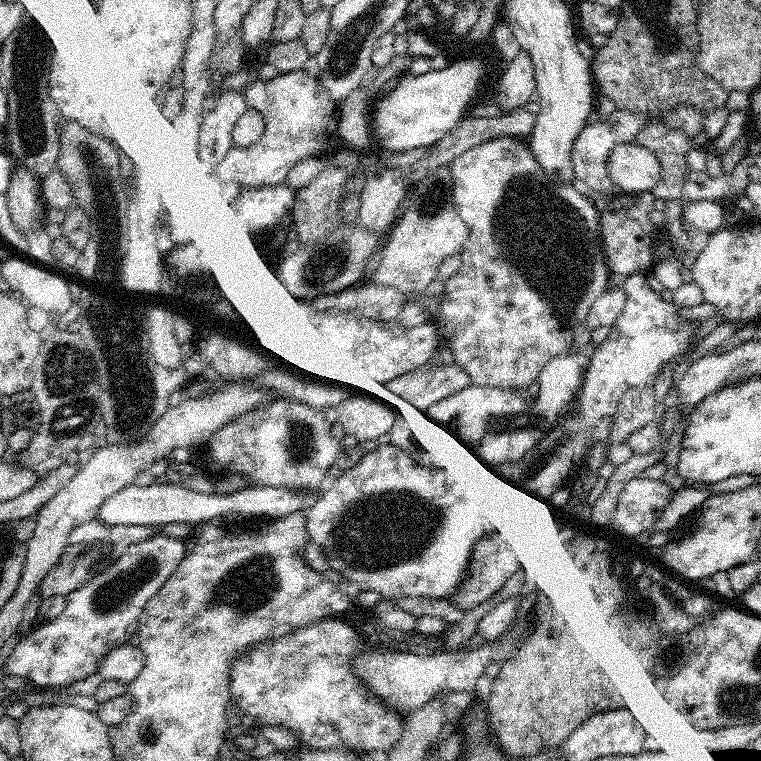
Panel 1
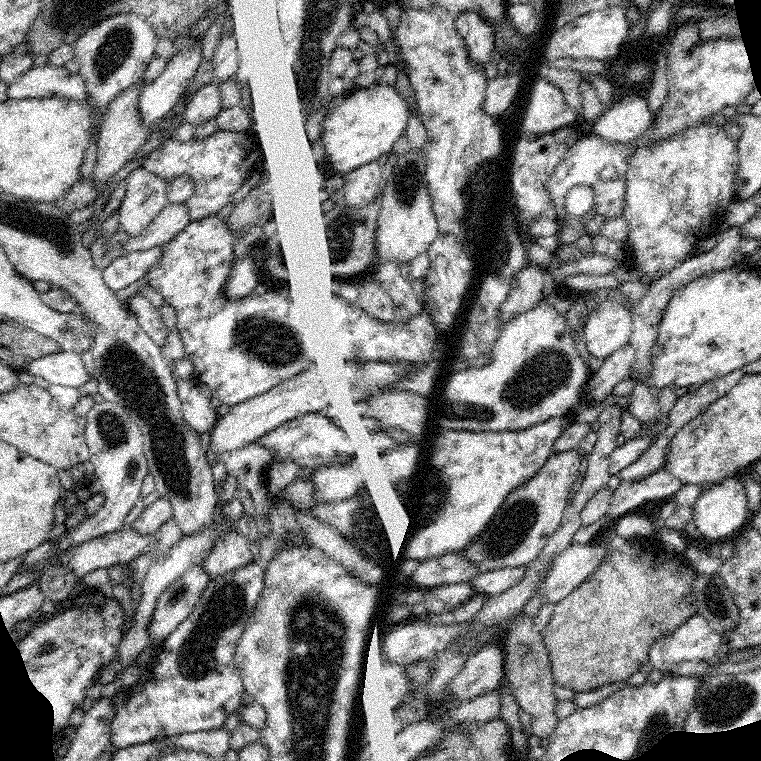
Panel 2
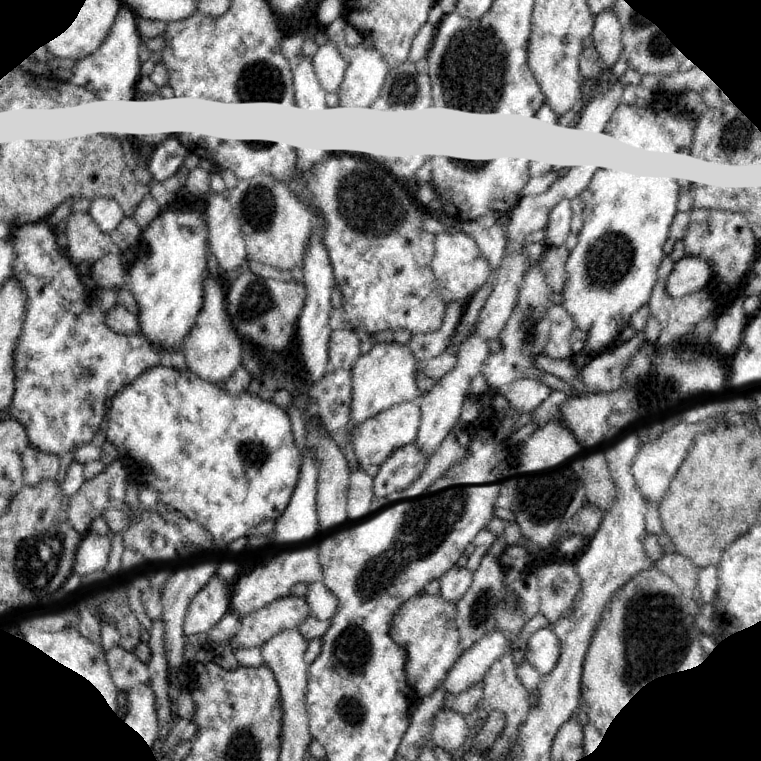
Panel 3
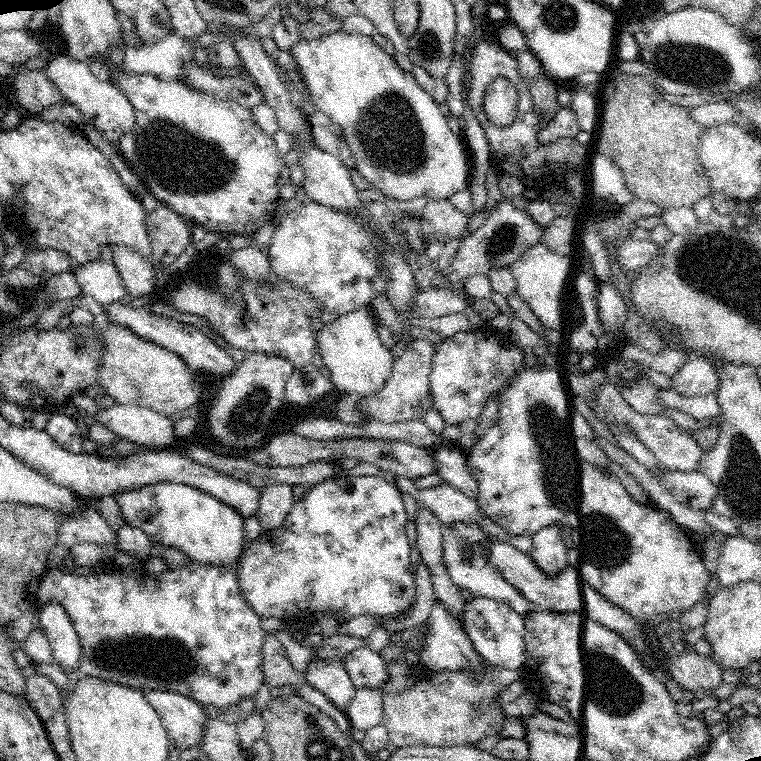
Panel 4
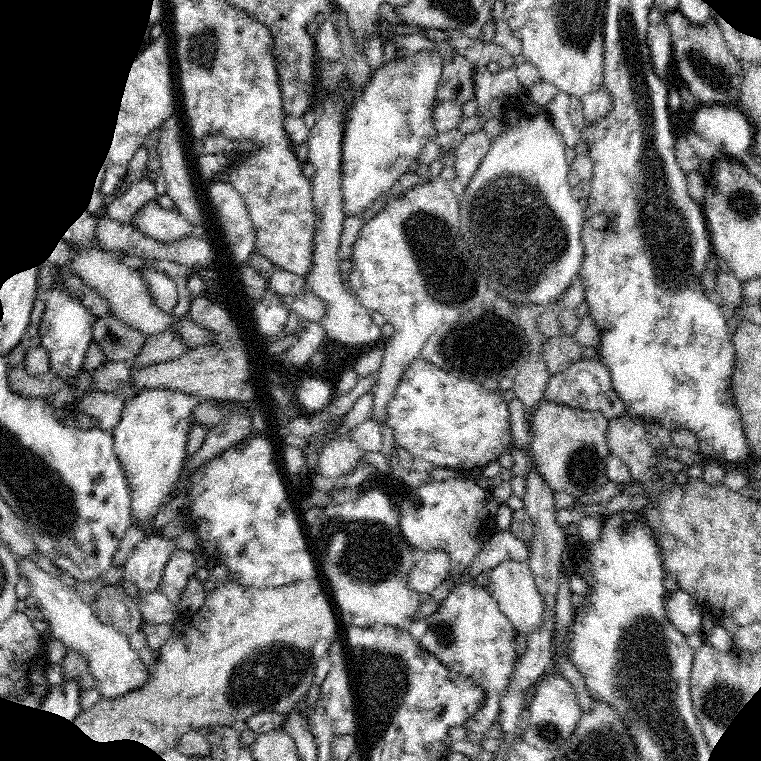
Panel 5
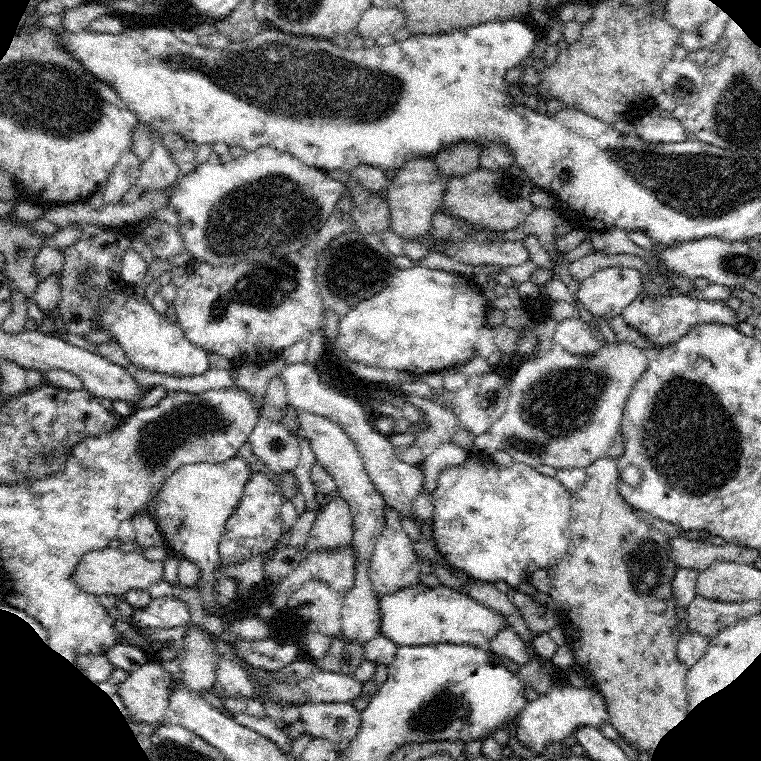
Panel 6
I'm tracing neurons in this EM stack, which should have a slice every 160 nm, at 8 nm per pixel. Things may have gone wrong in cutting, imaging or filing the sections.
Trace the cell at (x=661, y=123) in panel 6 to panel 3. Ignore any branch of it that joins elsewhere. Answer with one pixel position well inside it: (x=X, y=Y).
(x=544, y=650)

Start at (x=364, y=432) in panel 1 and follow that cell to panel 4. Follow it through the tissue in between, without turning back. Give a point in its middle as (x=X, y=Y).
(x=406, y=395)

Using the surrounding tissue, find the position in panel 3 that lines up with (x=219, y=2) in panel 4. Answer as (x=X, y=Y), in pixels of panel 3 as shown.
(x=622, y=30)

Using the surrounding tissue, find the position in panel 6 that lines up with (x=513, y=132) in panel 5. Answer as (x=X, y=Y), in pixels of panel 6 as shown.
(x=161, y=201)

